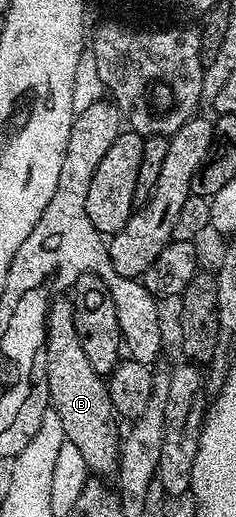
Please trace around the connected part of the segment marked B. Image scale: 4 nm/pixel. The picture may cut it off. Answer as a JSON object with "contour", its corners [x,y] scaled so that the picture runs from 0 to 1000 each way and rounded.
{"contour":[[[242,576],[220,582],[199,602],[191,673],[208,785],[242,797],[275,828],[284,853],[343,867],[343,882],[360,882],[360,897],[390,919],[483,919],[504,905],[513,824],[504,832],[508,818],[479,789],[479,774],[462,774],[441,725],[403,718],[356,669],[339,665],[339,650],[309,627],[297,578]]]}

